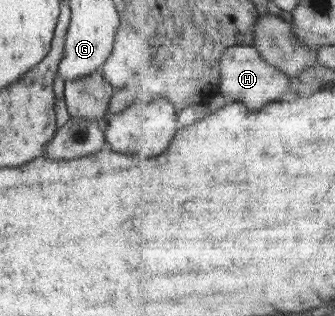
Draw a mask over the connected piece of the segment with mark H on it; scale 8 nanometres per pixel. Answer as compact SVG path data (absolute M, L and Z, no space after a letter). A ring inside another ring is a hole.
M233 46L223 54L222 57L222 94L230 101L243 101L251 109L263 109L270 103L283 99L291 86L291 76L279 69L276 65L269 63L262 51L255 46Z

